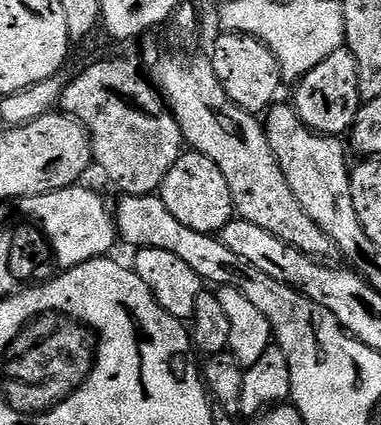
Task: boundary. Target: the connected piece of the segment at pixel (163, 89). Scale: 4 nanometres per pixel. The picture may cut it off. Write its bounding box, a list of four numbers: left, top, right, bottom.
[142,48,334,262]

